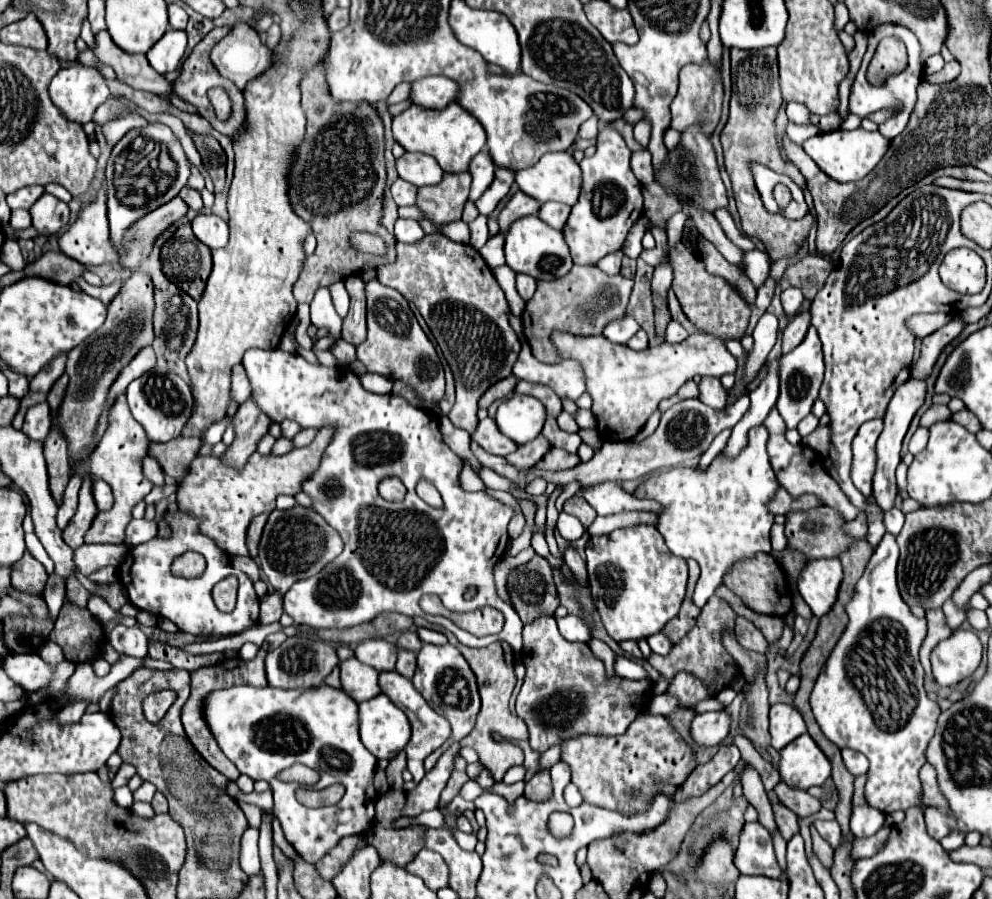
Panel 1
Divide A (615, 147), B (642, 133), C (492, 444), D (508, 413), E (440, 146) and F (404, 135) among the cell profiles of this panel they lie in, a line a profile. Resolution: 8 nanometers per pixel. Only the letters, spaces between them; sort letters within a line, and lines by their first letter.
A
B
C
D
E F

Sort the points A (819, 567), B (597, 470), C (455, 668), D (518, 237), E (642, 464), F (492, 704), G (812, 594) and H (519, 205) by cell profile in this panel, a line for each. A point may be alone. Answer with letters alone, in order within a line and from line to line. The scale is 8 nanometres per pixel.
A G
B E
C
D
F
H

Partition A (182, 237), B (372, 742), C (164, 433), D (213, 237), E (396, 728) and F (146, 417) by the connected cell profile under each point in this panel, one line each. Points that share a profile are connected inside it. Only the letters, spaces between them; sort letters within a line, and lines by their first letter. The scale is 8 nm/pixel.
A
B E
C F
D

